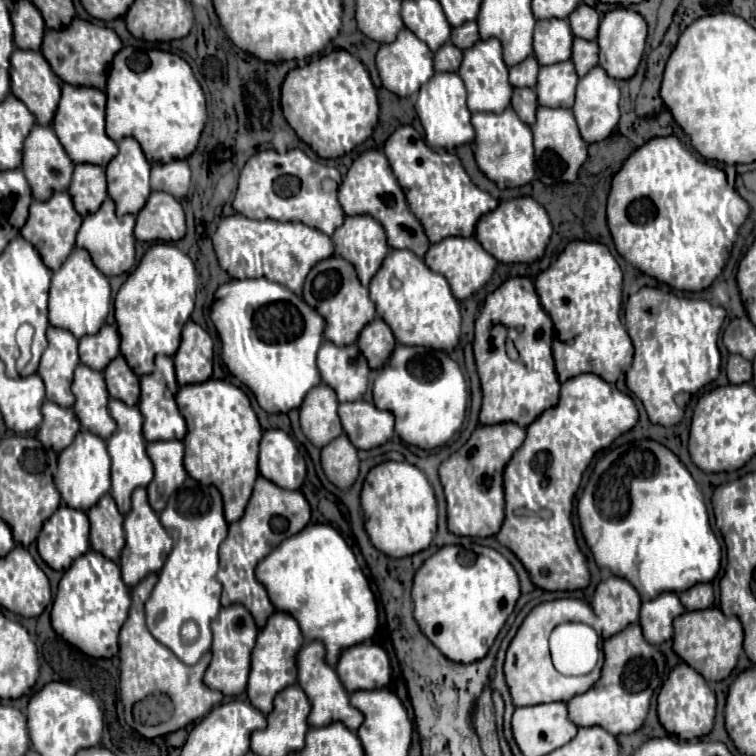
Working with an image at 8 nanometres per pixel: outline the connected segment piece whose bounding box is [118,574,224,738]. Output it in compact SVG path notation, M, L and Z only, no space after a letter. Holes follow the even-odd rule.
M150 574L144 580L140 580L136 586L130 588L130 596L132 596L132 606L130 606L130 614L128 620L124 622L122 630L120 630L120 650L118 650L118 670L120 670L120 700L124 704L124 714L126 714L126 722L136 728L142 736L146 738L154 738L154 736L164 736L170 732L176 732L180 728L186 728L188 724L192 724L194 720L206 716L214 706L218 706L222 702L222 692L218 690L210 690L204 682L202 676L206 672L206 666L210 664L210 652L204 654L204 660L200 660L194 666L186 666L182 664L176 654L166 648L164 644L160 644L146 628L144 622L144 604L156 584L158 576ZM150 692L164 692L170 696L170 700L174 702L174 714L166 724L154 726L150 728L150 732L144 730L142 724L136 724L132 720L132 706L142 700L144 696L148 696Z

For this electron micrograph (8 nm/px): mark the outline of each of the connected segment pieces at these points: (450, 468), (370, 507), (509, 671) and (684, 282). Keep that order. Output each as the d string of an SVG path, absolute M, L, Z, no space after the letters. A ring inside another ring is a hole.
M518 424L478 426L468 442L440 464L440 482L448 502L448 530L458 536L494 536L504 520L502 472L510 456L522 446L526 430ZM472 470L472 474L470 474Z
M382 462L374 466L360 494L364 528L372 544L394 558L426 550L436 534L436 498L426 476L408 462Z
M561 598L552 602L542 602L530 610L530 614L524 618L522 626L518 628L516 636L512 638L508 650L506 650L506 662L504 662L504 676L506 684L510 688L510 696L516 706L532 706L532 704L544 704L544 702L568 702L572 696L582 694L594 686L594 682L600 678L600 666L596 666L586 676L562 676L552 660L548 650L548 636L550 632L564 622L582 622L582 624L594 624L596 616L590 608L590 604L582 599Z
M658 136L634 150L612 176L606 204L618 254L640 272L684 292L700 292L714 282L748 214L746 200L728 186L726 174L696 160L676 136Z

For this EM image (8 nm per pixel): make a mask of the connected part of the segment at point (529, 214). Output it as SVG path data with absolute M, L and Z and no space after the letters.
M520 196L514 200L500 202L498 208L482 216L476 224L476 240L490 252L498 262L532 262L538 260L544 254L544 248L548 246L552 234L552 224L548 218L548 212L544 206L540 206L530 196Z

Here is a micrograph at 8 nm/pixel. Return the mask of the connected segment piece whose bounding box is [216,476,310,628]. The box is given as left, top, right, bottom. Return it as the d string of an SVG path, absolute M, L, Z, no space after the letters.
M258 476L252 498L244 510L244 516L230 524L226 540L220 544L220 570L216 574L218 582L222 584L222 606L242 604L254 616L258 628L266 624L268 616L274 612L272 602L264 586L256 580L254 570L256 564L268 556L282 540L298 534L310 522L310 504L306 502L304 494L298 490L282 490L270 480Z

